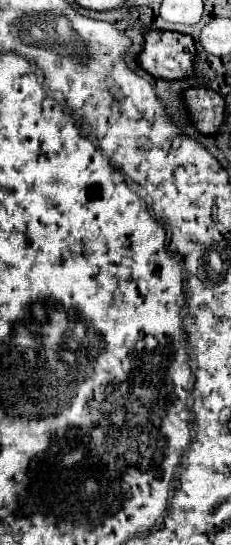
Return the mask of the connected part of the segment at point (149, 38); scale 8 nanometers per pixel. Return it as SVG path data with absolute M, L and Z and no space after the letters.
M150 29L144 33L144 49L136 57L140 67L156 79L184 79L194 75L196 47L184 33Z

